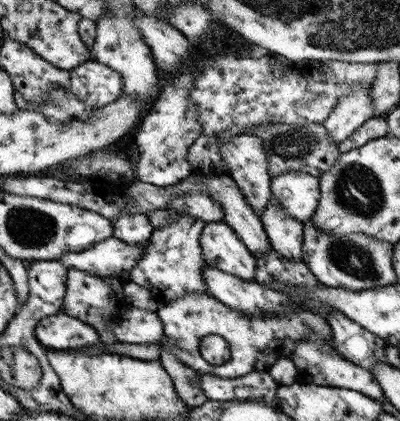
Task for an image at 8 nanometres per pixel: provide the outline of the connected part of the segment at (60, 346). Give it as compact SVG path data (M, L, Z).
M63 312L40 318L34 328L34 337L45 349L63 350L99 344L98 334L76 318Z

